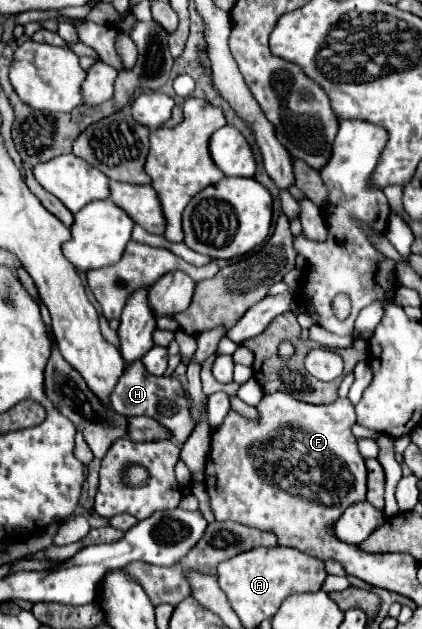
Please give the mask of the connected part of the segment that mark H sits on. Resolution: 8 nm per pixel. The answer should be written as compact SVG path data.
M140 360L126 366L124 374L120 376L120 382L114 386L114 390L110 394L110 406L124 416L150 416L150 418L158 420L162 426L166 426L172 432L174 442L178 446L182 446L192 432L190 402L188 402L188 396L186 396L182 384L172 376L148 374Z

